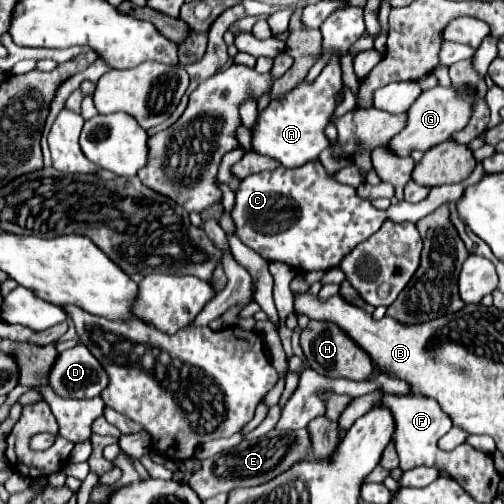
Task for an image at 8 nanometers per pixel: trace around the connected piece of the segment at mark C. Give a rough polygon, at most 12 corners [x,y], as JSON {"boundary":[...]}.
{"boundary":[[319,159],[241,181],[237,237],[265,261],[337,267],[385,221],[459,201],[483,165],[387,211]]}

